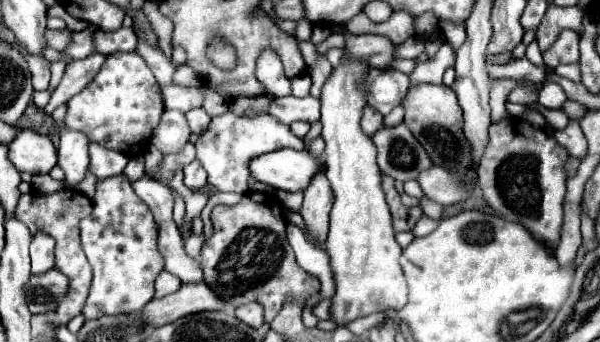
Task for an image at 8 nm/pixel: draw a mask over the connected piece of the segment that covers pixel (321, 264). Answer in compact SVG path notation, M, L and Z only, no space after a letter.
M287 225L287 239L289 245L293 247L295 255L297 255L297 263L311 275L319 277L321 281L321 299L327 299L327 295L335 293L335 281L333 281L333 273L329 267L329 257L325 251L321 251L319 247L315 247L313 243L307 241L305 233L297 227L297 225Z

